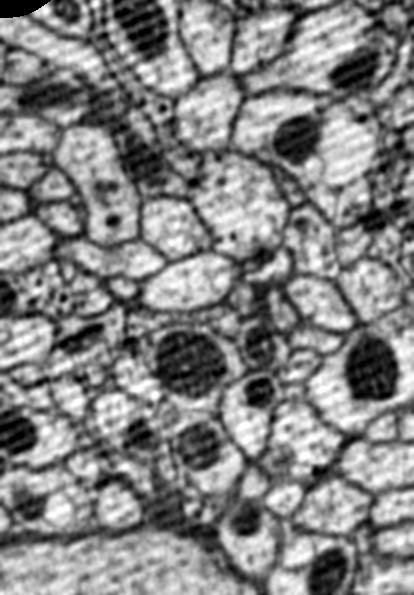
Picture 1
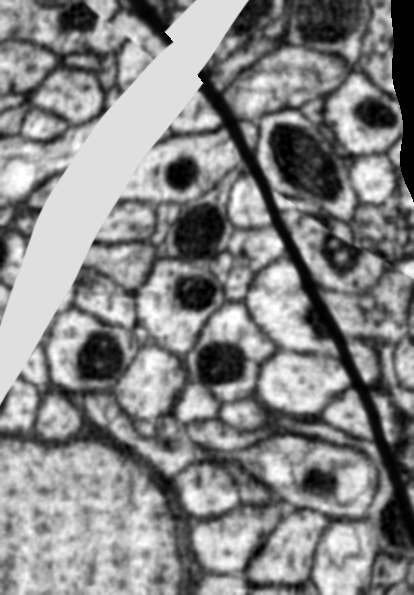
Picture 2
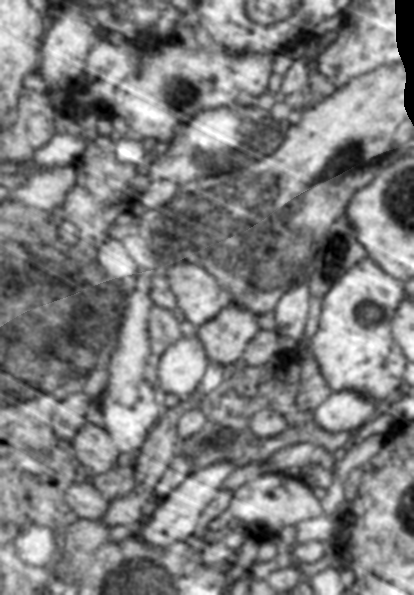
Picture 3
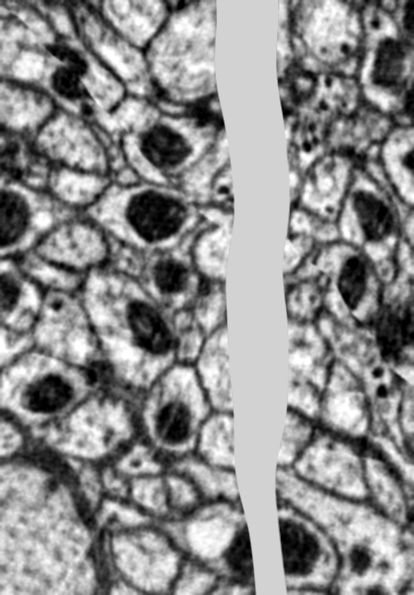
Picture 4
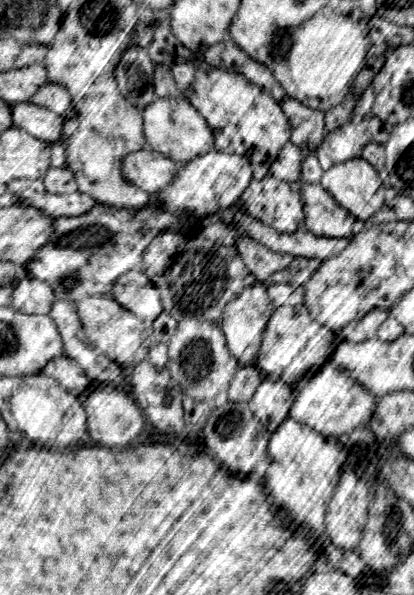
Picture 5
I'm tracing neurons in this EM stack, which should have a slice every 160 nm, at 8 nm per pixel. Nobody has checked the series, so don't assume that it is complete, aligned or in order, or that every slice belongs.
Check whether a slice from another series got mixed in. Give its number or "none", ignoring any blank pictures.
3

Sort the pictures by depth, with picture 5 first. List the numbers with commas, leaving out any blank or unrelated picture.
5, 1, 2, 4

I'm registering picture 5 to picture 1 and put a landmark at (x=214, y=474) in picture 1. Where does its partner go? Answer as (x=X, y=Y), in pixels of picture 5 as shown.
(x=201, y=384)

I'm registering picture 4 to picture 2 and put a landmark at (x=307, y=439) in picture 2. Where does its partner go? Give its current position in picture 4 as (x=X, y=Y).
(x=281, y=495)

